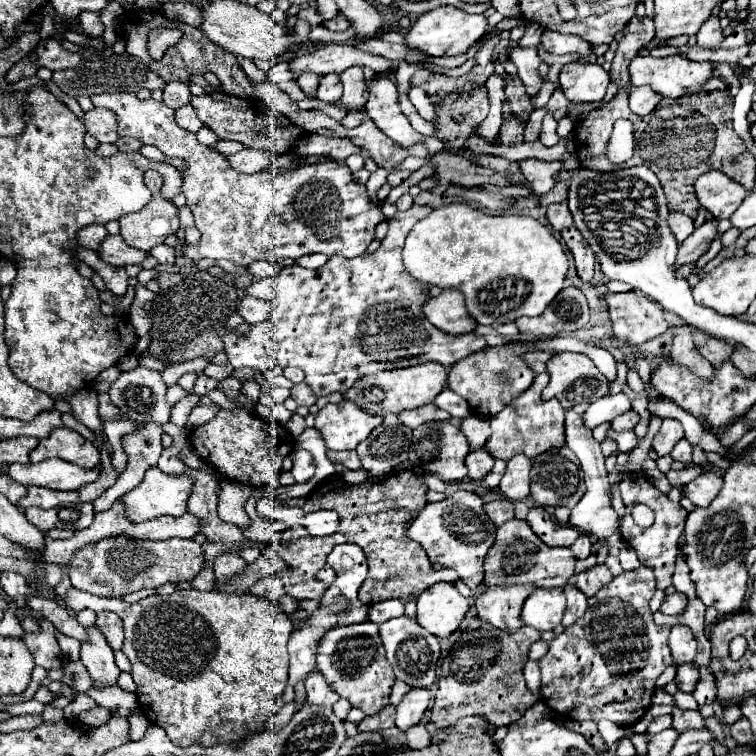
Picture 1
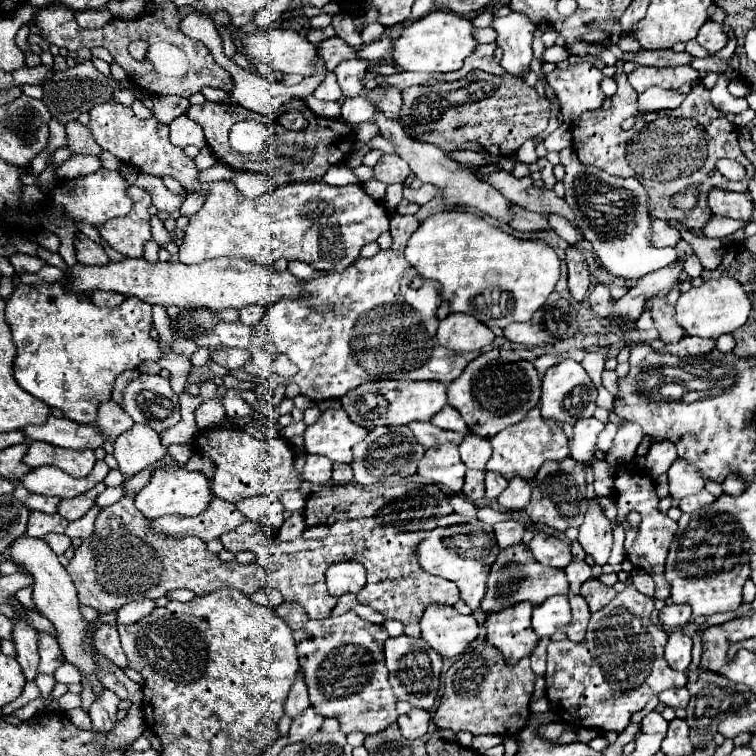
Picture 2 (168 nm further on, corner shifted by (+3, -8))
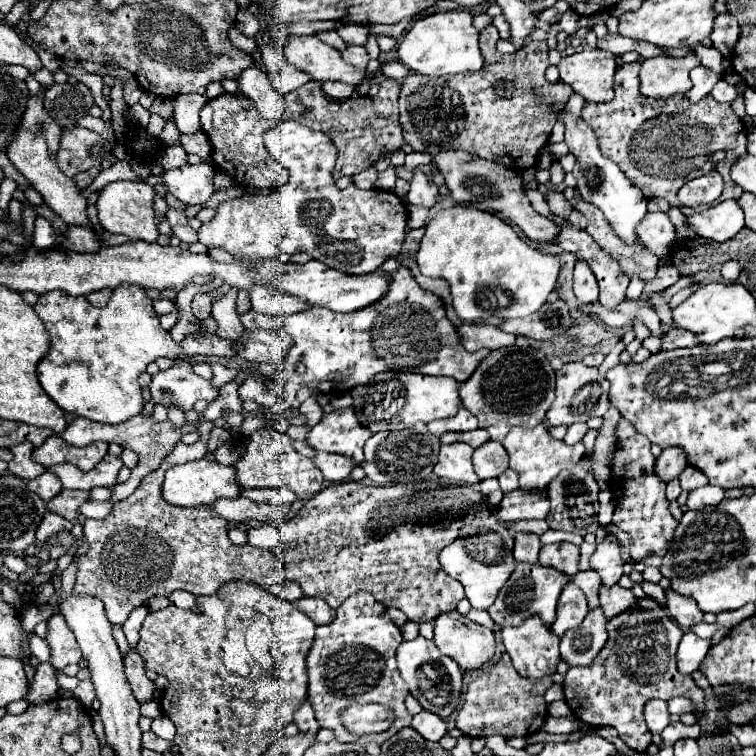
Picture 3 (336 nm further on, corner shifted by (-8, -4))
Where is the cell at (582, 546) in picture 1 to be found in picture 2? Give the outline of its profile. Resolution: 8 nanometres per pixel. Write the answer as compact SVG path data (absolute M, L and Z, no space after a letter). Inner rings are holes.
M573 559L569 563L569 567L565 567L565 575L567 575L567 581L569 581L569 587L571 587L571 593L579 593L579 587L581 583L585 583L587 579L591 579L591 567L585 563L585 561L577 561Z

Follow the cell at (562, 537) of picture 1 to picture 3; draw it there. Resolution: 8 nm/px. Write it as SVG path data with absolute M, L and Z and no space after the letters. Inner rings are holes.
M554 543L554 545L544 545L540 549L540 565L542 567L554 567L556 571L564 575L576 575L578 573L578 559L580 559L580 549L572 543Z

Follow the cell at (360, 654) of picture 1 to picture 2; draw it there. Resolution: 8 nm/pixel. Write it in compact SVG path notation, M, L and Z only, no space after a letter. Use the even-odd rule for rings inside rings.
M353 611L323 621L309 619L303 629L293 633L299 665L305 673L311 705L323 717L337 717L341 731L363 731L373 735L397 721L397 697L389 687L385 671L383 643L389 637L381 625L359 619Z

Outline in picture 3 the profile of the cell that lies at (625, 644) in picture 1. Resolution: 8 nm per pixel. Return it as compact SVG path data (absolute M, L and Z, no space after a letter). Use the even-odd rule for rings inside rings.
M652 597L640 599L636 609L628 609L608 621L608 633L610 637L592 667L570 667L564 675L564 697L582 723L592 727L614 727L630 749L646 751L652 743L652 733L642 717L648 699L668 701L676 695L684 695L692 699L692 713L700 719L700 711L704 711L704 693L690 675L680 675L676 669L674 657L684 633L672 621L666 607L658 605Z

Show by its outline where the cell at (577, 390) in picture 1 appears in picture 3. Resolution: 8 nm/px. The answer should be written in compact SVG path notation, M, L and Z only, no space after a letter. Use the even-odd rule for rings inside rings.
M566 363L556 371L556 399L550 405L546 417L550 425L572 425L586 423L592 417L604 417L608 411L608 381L600 375L596 367L586 367L584 363Z

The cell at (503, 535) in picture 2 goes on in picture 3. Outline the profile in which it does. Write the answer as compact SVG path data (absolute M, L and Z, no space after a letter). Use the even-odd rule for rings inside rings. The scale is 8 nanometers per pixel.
M518 533L516 545L514 545L514 559L524 563L538 563L538 551L540 551L540 537L530 533Z

